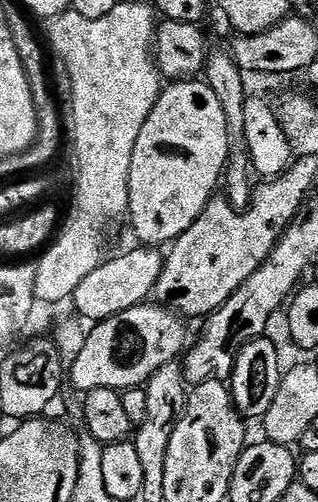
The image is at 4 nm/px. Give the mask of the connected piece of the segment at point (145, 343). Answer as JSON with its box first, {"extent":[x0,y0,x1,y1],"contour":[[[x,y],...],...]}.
{"extent":[69,304,188,392],"contour":[[[158,304],[134,306],[103,322],[96,322],[90,327],[85,348],[81,348],[77,360],[73,360],[73,364],[69,367],[69,382],[72,382],[80,392],[97,388],[124,392],[135,387],[142,387],[157,371],[165,368],[165,364],[176,361],[184,353],[188,342],[187,330],[183,325],[185,322],[180,315]]]}

